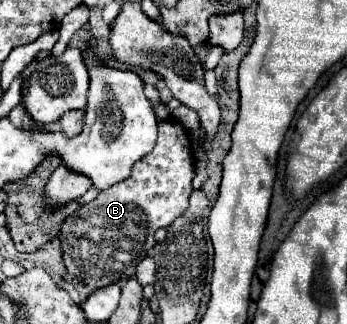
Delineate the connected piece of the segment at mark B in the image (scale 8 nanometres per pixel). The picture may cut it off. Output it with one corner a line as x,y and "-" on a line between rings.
177,120
159,122
155,148
135,162
131,176
99,192
93,202
79,206
61,224
59,240
67,272
91,292
135,276
137,264
155,246
155,230
173,224
187,210
193,176
189,134

